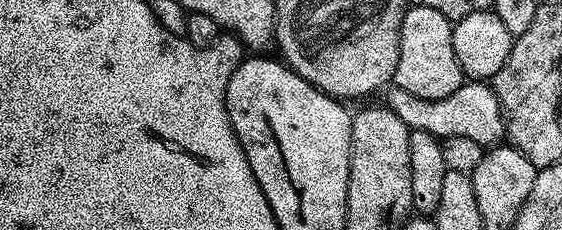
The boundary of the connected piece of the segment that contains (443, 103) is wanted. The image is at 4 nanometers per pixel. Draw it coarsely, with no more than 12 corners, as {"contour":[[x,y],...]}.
{"contour":[[466,80],[443,99],[393,87],[407,128],[438,139],[502,144],[505,115],[488,84]]}

